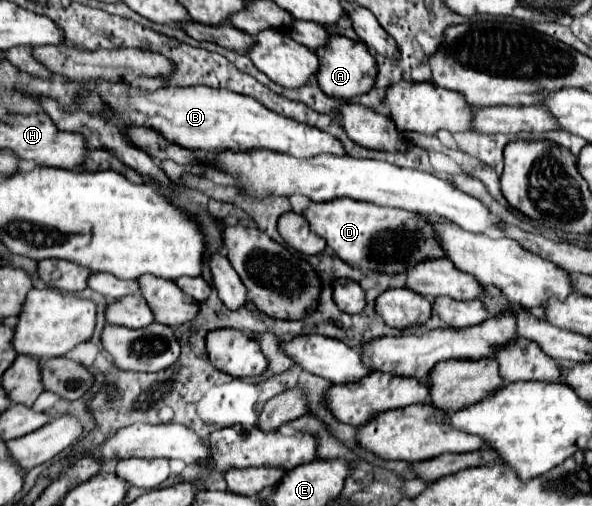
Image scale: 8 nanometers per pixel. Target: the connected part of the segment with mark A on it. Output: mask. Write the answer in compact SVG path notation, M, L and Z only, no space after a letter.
M330 35L330 41L324 49L318 49L316 55L320 57L320 73L318 83L320 89L334 99L352 99L356 95L364 95L372 89L378 75L378 65L370 49L362 41L352 41L340 35Z

